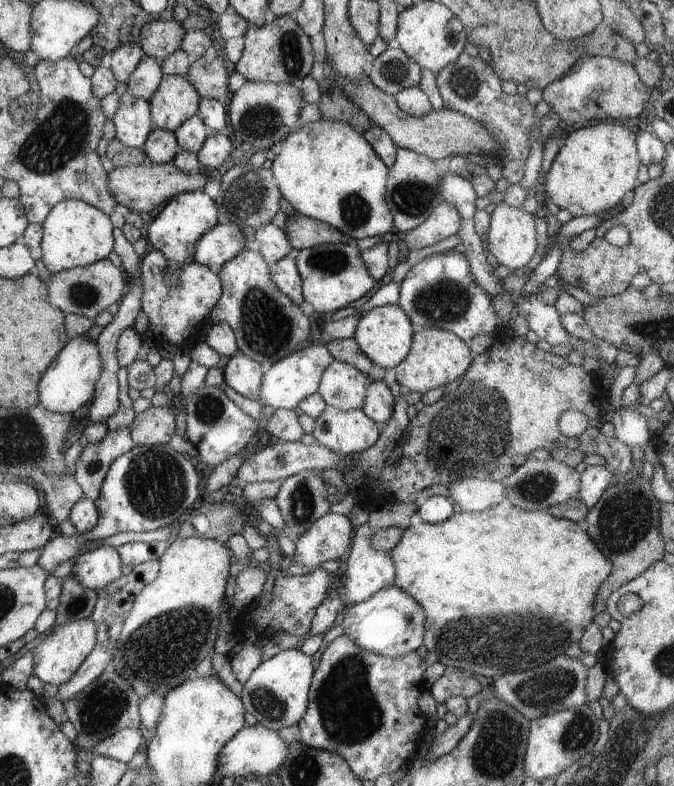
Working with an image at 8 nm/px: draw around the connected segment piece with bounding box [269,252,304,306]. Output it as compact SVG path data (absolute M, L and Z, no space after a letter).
M292 252L269 266L272 282L280 289L280 292L300 306L303 299L301 276L297 269L296 253Z

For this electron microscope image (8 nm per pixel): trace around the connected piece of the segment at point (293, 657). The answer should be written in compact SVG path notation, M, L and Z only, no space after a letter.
M290 648L262 661L243 684L241 701L246 712L256 717L258 724L278 731L298 724L306 712L314 666L312 657L300 649Z

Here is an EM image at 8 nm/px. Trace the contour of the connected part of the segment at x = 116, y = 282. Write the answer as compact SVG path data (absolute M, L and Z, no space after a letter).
M102 259L91 265L53 273L47 283L48 300L66 314L79 314L94 321L108 306L120 302L128 285L129 279L122 268L116 267L110 259Z

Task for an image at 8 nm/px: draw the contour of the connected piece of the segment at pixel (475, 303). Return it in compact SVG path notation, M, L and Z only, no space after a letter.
M457 248L443 253L433 253L414 264L401 282L400 297L397 305L404 310L411 323L416 325L417 328L436 327L437 329L454 333L458 338L468 342L470 339L481 334L493 334L499 327L508 324L516 315L512 312L511 316L503 318L501 321L496 316L492 299L476 280L473 279L467 256L460 248Z

